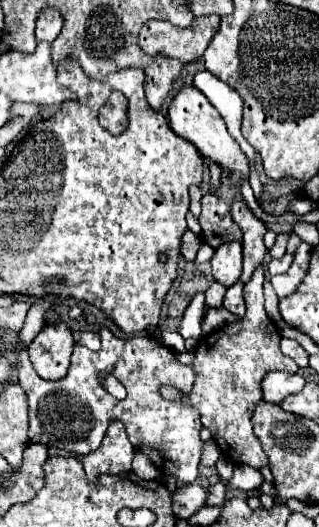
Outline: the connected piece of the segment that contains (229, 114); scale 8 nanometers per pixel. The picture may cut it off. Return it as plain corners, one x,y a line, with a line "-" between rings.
198,72
194,76
194,86
210,100
210,104
220,112
220,116
224,118
230,136
238,142
238,146
242,148
242,152
246,154
248,162
250,162
250,186
254,190
256,196
262,194
262,182
260,182
260,170
258,170
258,156
256,150
246,142
246,138
240,132
240,122
242,122
242,98
236,90
232,90
228,84
220,82
214,74

